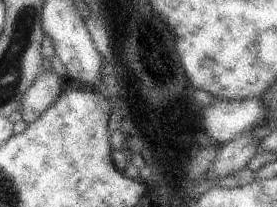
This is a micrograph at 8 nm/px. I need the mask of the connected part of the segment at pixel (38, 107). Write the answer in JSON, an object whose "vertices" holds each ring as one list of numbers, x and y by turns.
{"vertices":[[50,70,42,71,34,80,31,87,26,91,21,106,22,119,26,123,32,123,38,119,63,92,64,78,51,73]]}

